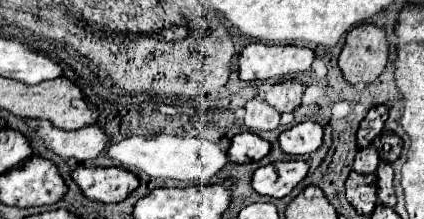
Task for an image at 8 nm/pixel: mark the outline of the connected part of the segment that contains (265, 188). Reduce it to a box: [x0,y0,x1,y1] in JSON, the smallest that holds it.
[253,159,309,199]

